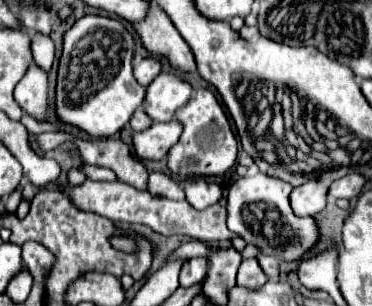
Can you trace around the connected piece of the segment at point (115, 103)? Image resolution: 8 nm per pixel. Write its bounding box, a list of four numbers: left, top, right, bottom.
[55,16,145,138]

